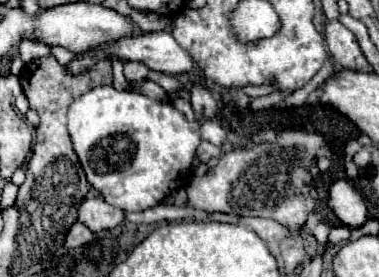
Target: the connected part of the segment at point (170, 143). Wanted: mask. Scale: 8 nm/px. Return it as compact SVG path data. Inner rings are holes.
M110 85L96 87L70 105L68 131L88 183L98 189L108 203L114 203L114 207L122 207L124 211L150 209L162 203L174 189L186 187L192 179L190 167L200 145L200 119L194 123L186 121L170 101L156 101L142 93L116 91Z

